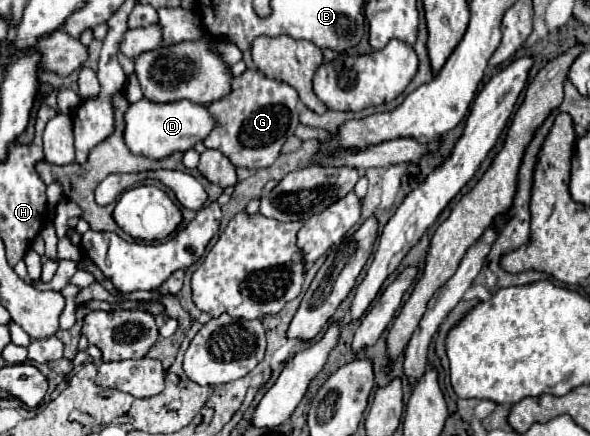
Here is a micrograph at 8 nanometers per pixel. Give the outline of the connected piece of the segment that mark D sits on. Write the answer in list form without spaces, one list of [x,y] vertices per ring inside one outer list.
[[[142,98],[128,106],[124,114],[124,122],[126,122],[126,130],[124,130],[126,146],[134,154],[142,154],[152,160],[160,160],[172,152],[190,150],[196,142],[202,142],[214,128],[214,120],[208,114],[208,110],[200,104],[192,104],[190,100],[160,104],[160,102],[150,102],[148,98]]]

